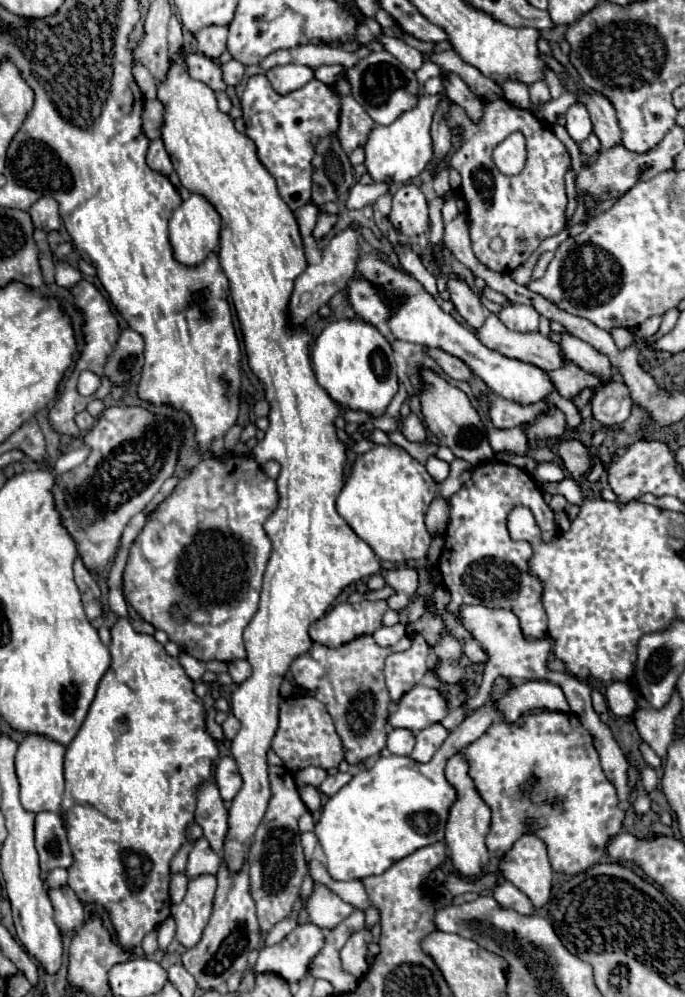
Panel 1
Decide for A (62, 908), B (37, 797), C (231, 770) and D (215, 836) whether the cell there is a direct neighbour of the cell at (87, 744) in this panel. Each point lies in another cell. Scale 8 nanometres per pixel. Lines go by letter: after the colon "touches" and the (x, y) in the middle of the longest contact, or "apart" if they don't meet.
A: touches (75, 893)
B: touches (64, 779)
C: touches (213, 767)
D: touches (195, 798)

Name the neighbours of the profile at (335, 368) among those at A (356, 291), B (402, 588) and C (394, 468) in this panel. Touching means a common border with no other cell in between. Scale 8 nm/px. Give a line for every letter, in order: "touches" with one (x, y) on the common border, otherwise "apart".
A: touches (366, 321)
B: touches (327, 391)
C: apart

